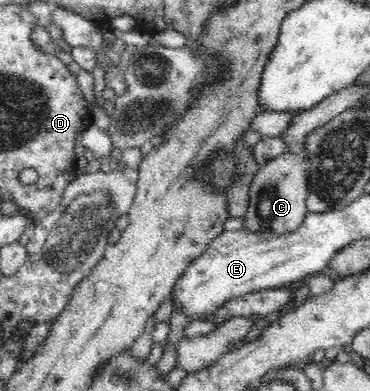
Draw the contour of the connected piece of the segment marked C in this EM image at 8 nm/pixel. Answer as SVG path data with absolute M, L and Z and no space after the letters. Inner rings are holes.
M307 148L300 154L288 152L272 159L263 166L252 179L248 196L248 210L244 212L244 229L254 233L272 231L276 235L294 232L308 214L306 199L309 195L308 166L310 165Z

